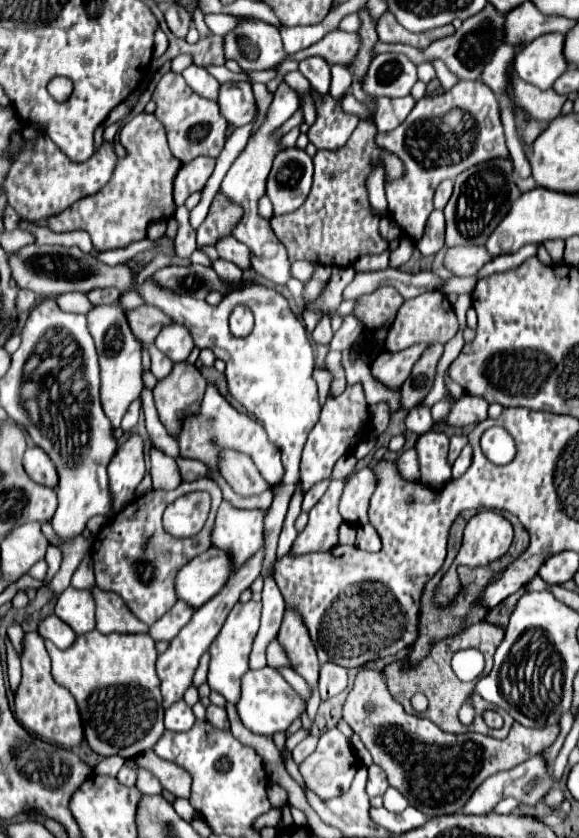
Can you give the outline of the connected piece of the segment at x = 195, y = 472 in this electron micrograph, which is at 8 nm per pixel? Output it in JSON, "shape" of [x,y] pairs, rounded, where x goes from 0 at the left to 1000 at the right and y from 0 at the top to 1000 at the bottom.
{"shape":[[[306,545],[302,550],[309,555],[309,562],[313,562],[313,572],[316,574],[337,574],[337,572],[347,572],[347,569],[354,569],[361,564],[361,557],[351,555],[347,550],[344,550],[344,555],[340,555],[340,550],[316,548],[316,545]]]}

